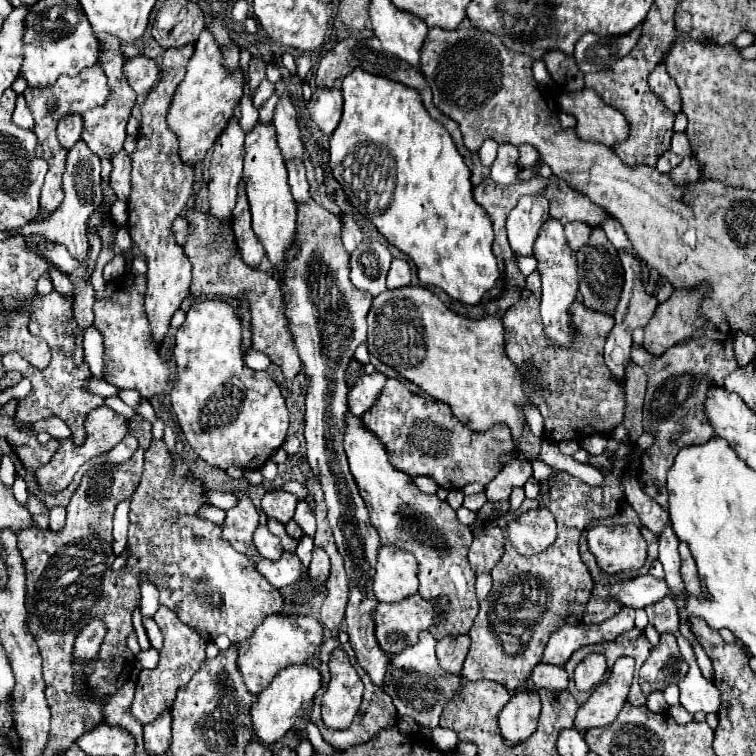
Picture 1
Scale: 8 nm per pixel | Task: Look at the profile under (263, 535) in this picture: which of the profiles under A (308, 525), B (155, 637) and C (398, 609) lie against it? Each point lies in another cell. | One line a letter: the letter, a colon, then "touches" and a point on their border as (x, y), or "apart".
A: apart
B: apart
C: apart

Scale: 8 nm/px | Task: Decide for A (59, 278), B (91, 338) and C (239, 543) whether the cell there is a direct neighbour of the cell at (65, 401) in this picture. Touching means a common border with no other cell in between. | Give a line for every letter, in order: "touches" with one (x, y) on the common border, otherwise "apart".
A: touches (62, 294)
B: touches (83, 355)
C: apart

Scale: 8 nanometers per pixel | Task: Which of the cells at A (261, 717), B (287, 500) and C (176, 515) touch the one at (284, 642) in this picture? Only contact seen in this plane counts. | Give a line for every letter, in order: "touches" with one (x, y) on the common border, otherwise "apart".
A: touches (276, 674)
B: apart
C: touches (257, 626)

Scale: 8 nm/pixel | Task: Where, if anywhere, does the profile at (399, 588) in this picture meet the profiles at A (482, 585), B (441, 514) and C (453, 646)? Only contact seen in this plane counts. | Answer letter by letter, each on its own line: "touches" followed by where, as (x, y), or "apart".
A: apart
B: touches (414, 558)
C: apart

